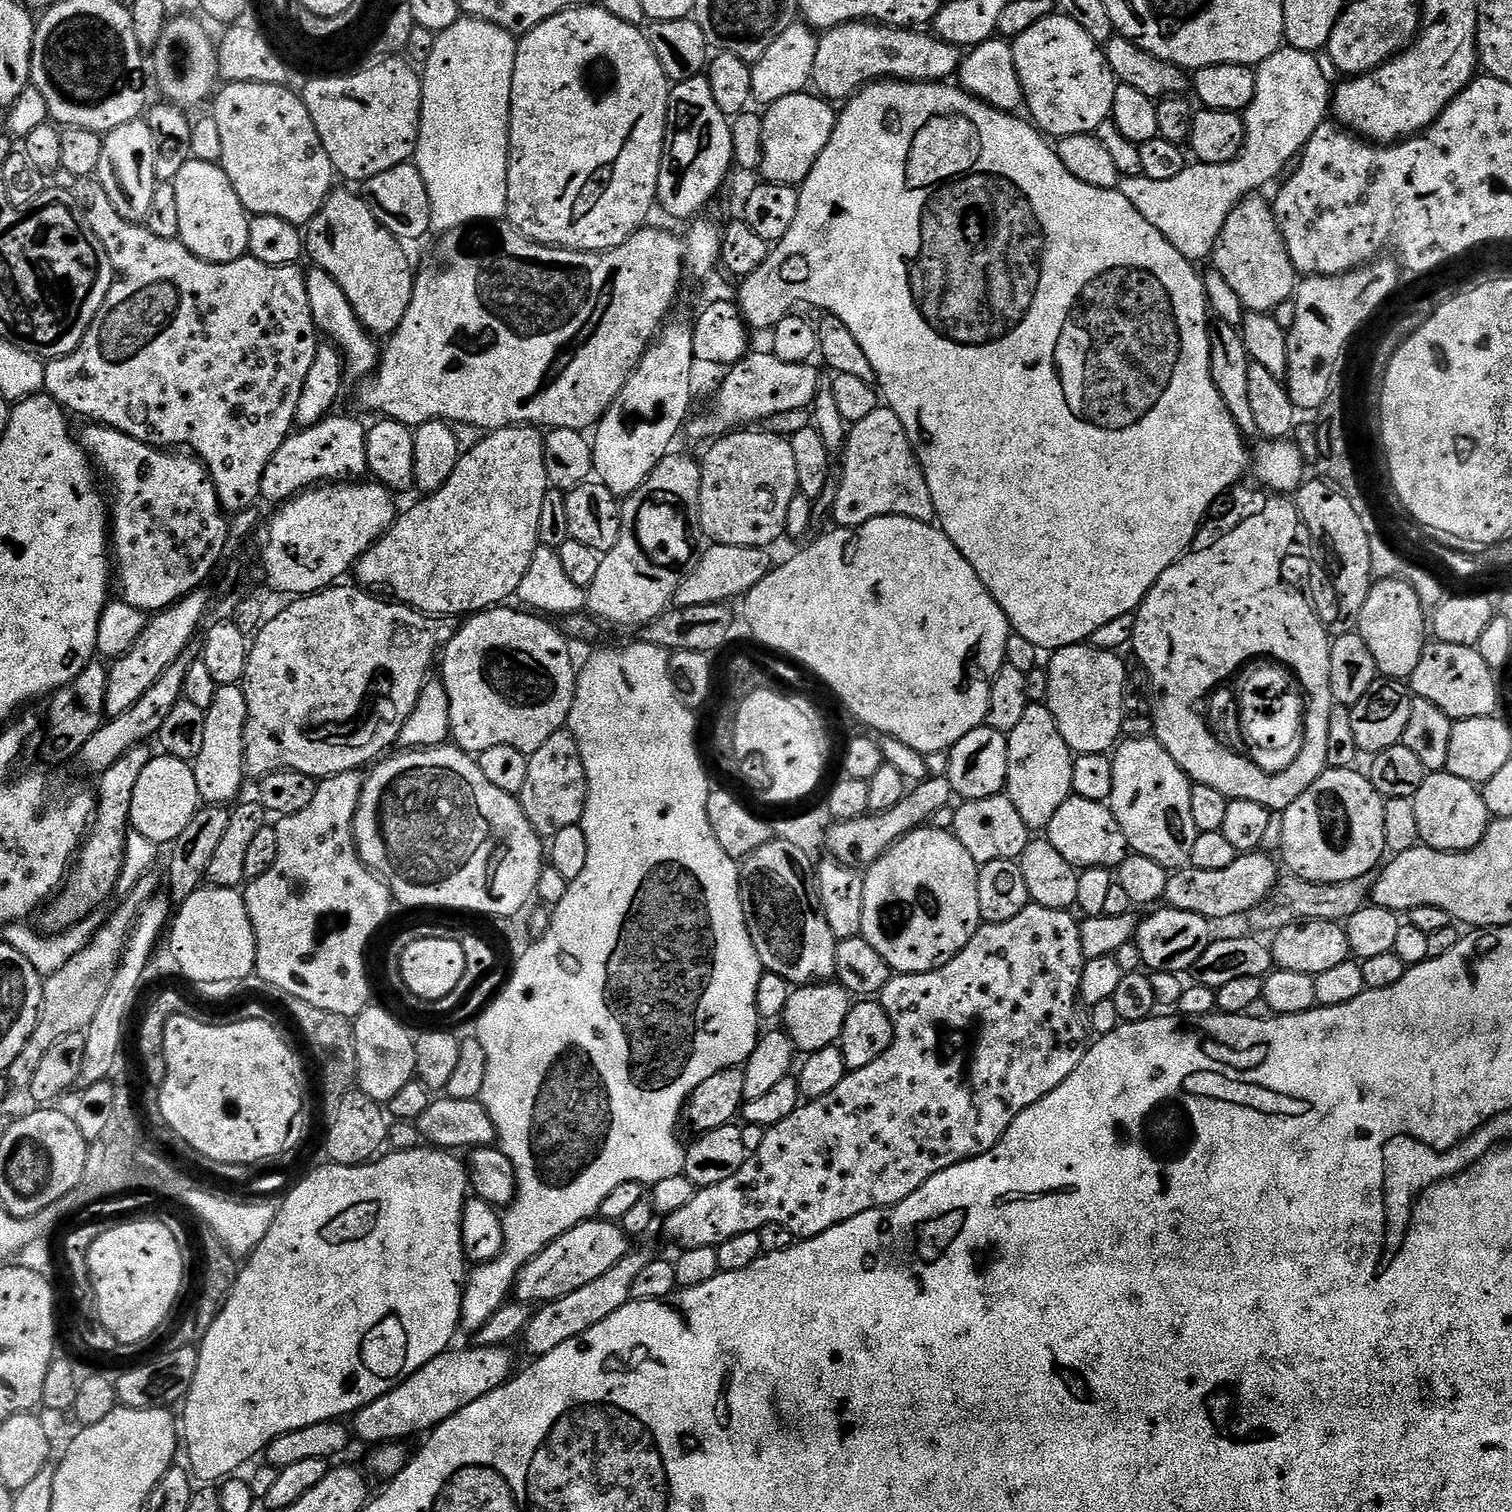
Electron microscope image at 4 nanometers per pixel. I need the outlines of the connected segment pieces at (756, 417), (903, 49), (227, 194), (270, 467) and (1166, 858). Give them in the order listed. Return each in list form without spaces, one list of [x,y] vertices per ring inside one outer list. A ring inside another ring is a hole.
[[[753,351],[737,364],[727,369],[728,377],[720,384],[716,397],[712,400],[708,412],[701,416],[693,415],[686,424],[686,436],[692,440],[715,441],[745,426],[756,426],[767,422],[774,414],[783,414],[785,410],[808,408],[813,403],[819,388],[821,373],[812,369],[811,363],[791,364],[782,362],[771,351]]]
[[[853,22],[827,29],[817,39],[818,54],[814,54],[811,87],[829,102],[847,101],[866,85],[882,80],[906,80],[910,84],[939,84],[948,82],[959,73],[962,49],[928,30],[890,28],[887,24]]]
[[[191,159],[171,183],[174,194],[178,194],[178,239],[200,260],[209,260],[212,264],[242,259],[248,252],[250,214],[242,206],[224,169],[219,164]]]
[[[339,414],[328,416],[314,427],[291,433],[267,463],[260,487],[261,499],[272,503],[272,506],[278,506],[305,488],[365,477],[368,472],[366,436],[365,424]]]
[[[1155,738],[1125,739],[1115,749],[1112,765],[1114,790],[1110,807],[1118,826],[1122,826],[1122,834],[1126,834],[1129,849],[1169,870],[1185,867],[1192,859],[1198,835],[1194,814],[1190,814],[1192,781]]]

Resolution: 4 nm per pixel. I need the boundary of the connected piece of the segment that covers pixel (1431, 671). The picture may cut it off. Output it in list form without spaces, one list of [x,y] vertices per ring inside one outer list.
[[[1432,642],[1425,647],[1422,658],[1418,658],[1418,666],[1410,677],[1410,688],[1419,699],[1434,702],[1438,710],[1445,712],[1455,722],[1497,715],[1500,692],[1496,689],[1496,676],[1497,673],[1486,666],[1479,647]]]

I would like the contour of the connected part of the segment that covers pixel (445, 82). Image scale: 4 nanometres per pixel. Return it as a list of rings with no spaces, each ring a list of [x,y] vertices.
[[[461,18],[454,26],[435,37],[432,49],[428,52],[428,61],[422,68],[420,82],[420,133],[416,143],[414,163],[422,174],[422,182],[426,182],[426,194],[430,194],[430,210],[432,211],[431,231],[443,234],[463,229],[463,224],[472,224],[475,220],[496,220],[508,211],[508,119],[512,113],[512,79],[514,78],[514,62],[516,61],[517,37],[513,33],[494,26],[489,20],[473,20]]]

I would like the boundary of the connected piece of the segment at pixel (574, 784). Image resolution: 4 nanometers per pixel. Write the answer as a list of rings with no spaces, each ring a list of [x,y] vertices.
[[[567,730],[550,734],[550,738],[546,738],[546,742],[528,756],[526,786],[522,786],[518,793],[520,809],[539,836],[551,838],[558,834],[558,830],[580,823],[587,797],[586,766],[582,762],[578,742]]]

